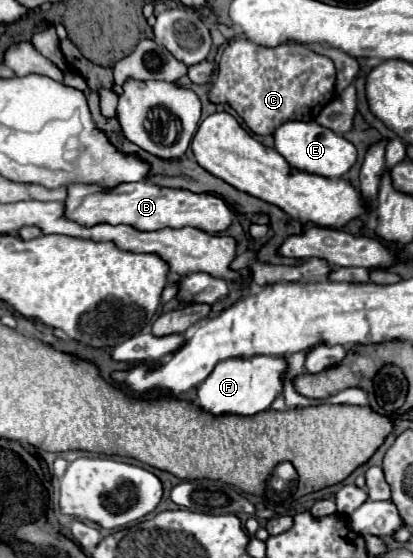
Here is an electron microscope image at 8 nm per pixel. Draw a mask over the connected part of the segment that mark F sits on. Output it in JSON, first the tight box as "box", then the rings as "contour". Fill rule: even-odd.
{"box":[195,355,285,415],"contour":[[[255,355],[251,359],[227,359],[215,365],[211,375],[197,387],[195,403],[211,415],[255,415],[273,403],[281,393],[281,373],[285,371],[283,357]]]}

